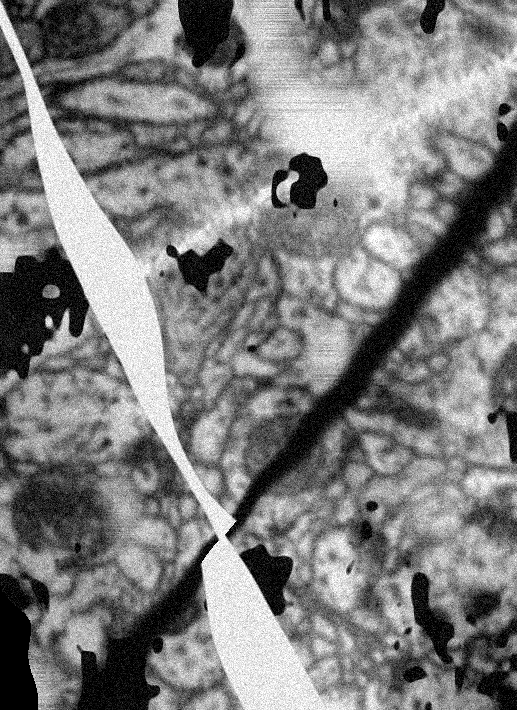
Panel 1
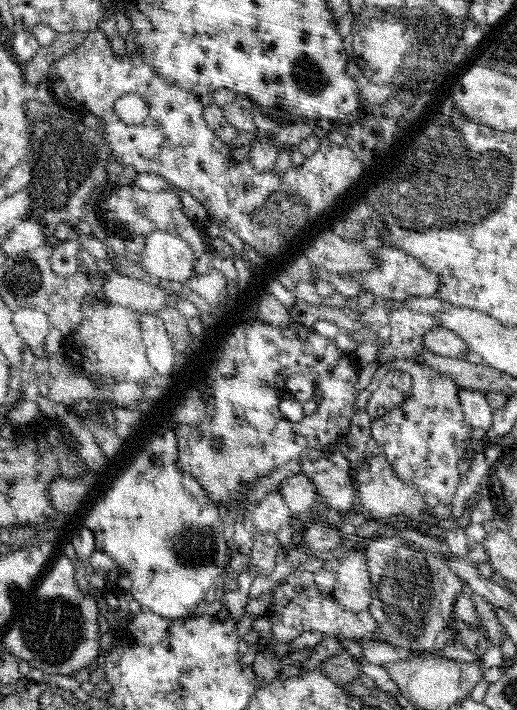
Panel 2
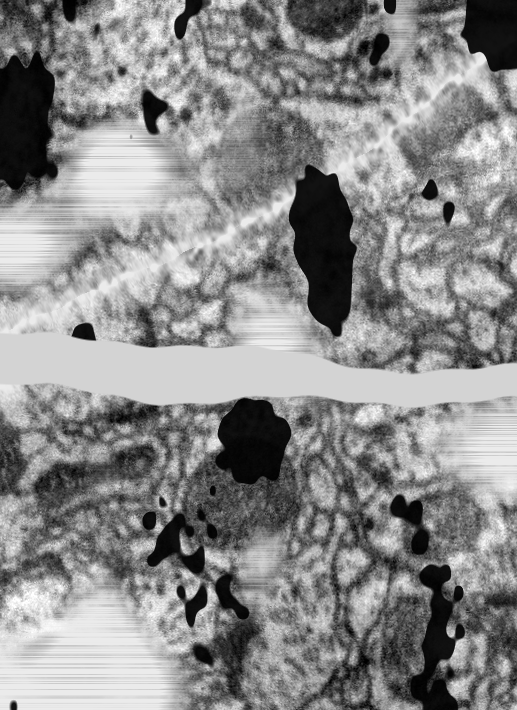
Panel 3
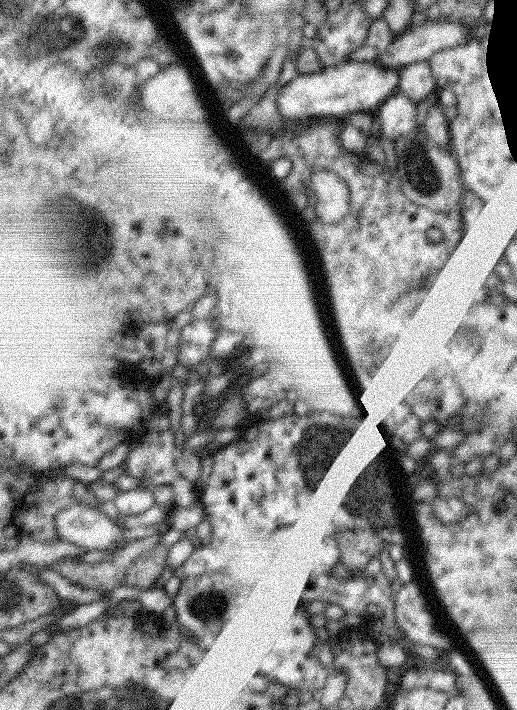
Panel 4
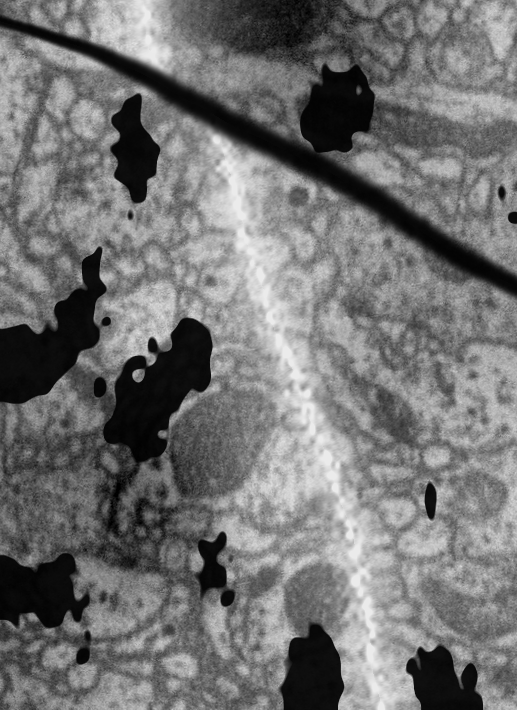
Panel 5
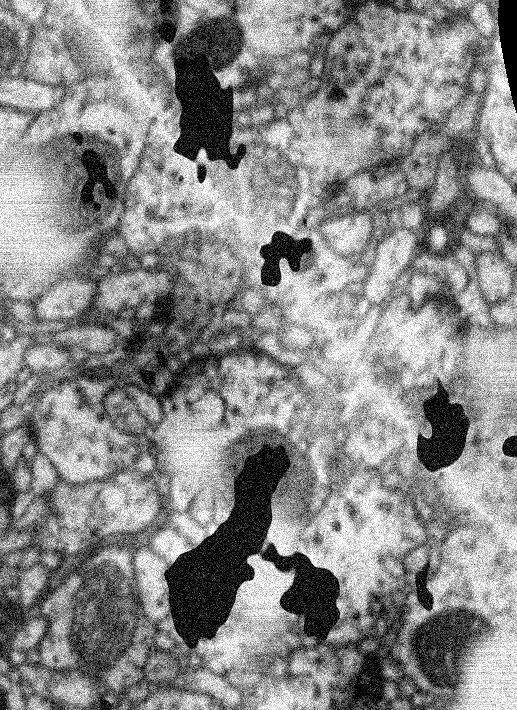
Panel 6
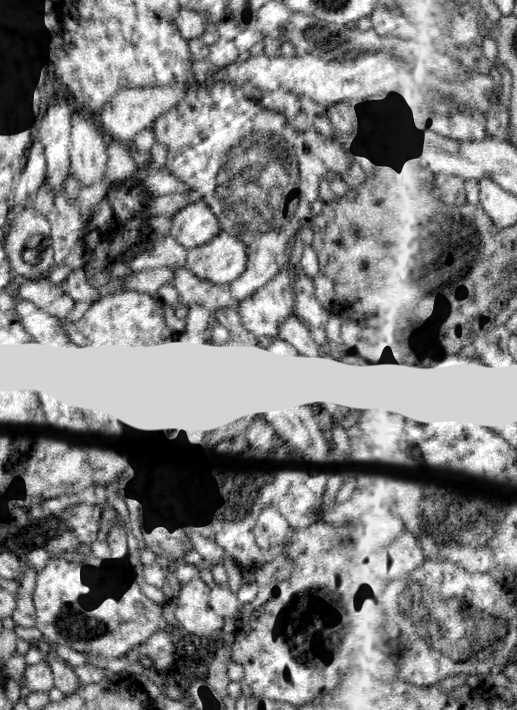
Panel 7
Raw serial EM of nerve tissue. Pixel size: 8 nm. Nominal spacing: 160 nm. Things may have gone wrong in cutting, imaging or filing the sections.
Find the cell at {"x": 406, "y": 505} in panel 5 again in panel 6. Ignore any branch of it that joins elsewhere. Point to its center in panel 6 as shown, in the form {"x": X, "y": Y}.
{"x": 177, "y": 549}

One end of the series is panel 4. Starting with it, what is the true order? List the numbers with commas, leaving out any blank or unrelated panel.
4, 5, 7, 1, 3, 6, 2

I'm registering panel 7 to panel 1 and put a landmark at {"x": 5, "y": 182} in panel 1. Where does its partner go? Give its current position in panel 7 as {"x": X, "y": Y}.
{"x": 493, "y": 165}

